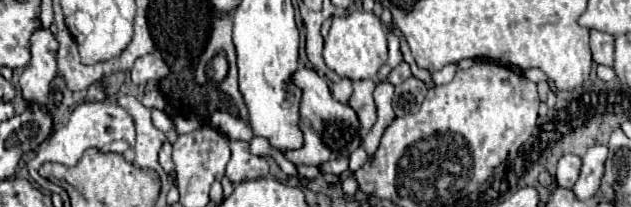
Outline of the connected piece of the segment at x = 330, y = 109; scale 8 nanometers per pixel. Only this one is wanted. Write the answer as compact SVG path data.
M301 67L291 75L291 83L301 89L301 101L299 101L299 129L303 133L303 147L285 151L283 155L291 163L301 165L321 165L325 161L337 159L337 157L349 157L351 151L355 151L361 143L359 135L359 119L355 111L349 105L343 105L331 97L327 81L309 67Z

